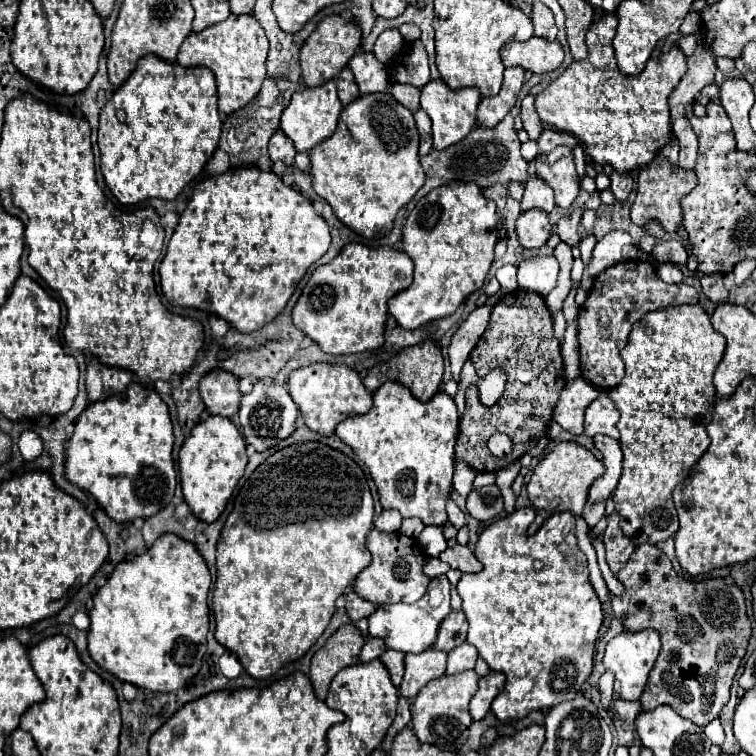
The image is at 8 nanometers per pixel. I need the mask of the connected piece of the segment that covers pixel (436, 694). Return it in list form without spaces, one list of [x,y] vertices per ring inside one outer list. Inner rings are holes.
[[[466,670],[454,676],[444,674],[442,678],[428,682],[412,700],[412,728],[418,740],[434,744],[442,750],[458,752],[468,738],[468,730],[472,724],[468,704],[470,698],[476,694],[476,690],[478,690],[478,674],[474,670]]]

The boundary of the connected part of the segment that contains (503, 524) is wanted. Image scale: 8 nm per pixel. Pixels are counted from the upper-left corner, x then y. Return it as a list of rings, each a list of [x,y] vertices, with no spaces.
[[[518,508],[488,524],[480,532],[474,548],[474,554],[484,562],[484,568],[478,574],[462,574],[458,582],[462,612],[470,624],[468,642],[478,648],[480,658],[486,660],[490,670],[506,676],[504,690],[492,702],[492,712],[500,720],[520,720],[532,710],[548,710],[556,702],[574,698],[592,674],[596,634],[604,618],[600,600],[588,582],[586,556],[576,542],[574,514],[554,514],[534,536],[528,536],[526,528],[535,517],[534,508]]]

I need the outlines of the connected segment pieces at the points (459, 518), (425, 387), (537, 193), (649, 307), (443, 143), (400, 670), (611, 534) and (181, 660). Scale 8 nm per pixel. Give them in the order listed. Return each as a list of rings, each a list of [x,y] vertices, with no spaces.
[[[448,500],[446,512],[448,512],[448,520],[452,522],[454,528],[462,528],[462,526],[464,526],[464,512],[462,512],[452,500]]]
[[[424,340],[424,342],[416,344],[416,346],[404,348],[404,350],[398,352],[392,360],[370,368],[370,372],[368,372],[366,378],[364,378],[364,386],[366,386],[366,390],[376,392],[378,386],[382,386],[384,382],[392,380],[392,382],[400,382],[402,386],[410,388],[410,392],[412,392],[412,396],[414,396],[416,400],[428,402],[428,400],[438,392],[438,388],[440,388],[440,384],[442,384],[442,374],[444,374],[444,360],[442,360],[440,348],[436,346],[434,340]]]
[[[530,178],[526,182],[526,190],[522,196],[522,212],[530,210],[530,208],[540,208],[544,212],[552,212],[554,210],[554,194],[550,190],[550,186],[542,180],[542,178]]]
[[[634,260],[622,262],[606,268],[596,280],[594,286],[580,310],[578,316],[578,340],[580,340],[580,368],[582,376],[602,390],[612,390],[620,384],[624,376],[624,362],[620,350],[626,346],[632,324],[642,316],[654,310],[680,304],[696,304],[698,292],[686,284],[666,284],[658,278],[656,268],[650,262]]]
[[[430,80],[422,88],[420,108],[430,116],[432,120],[432,138],[434,138],[434,150],[444,150],[446,146],[460,142],[470,134],[470,130],[476,126],[476,106],[480,102],[478,88],[460,88],[450,90],[444,80]]]
[[[386,650],[380,660],[388,668],[390,678],[392,678],[392,684],[398,688],[400,686],[400,680],[402,680],[402,674],[404,674],[404,654],[402,652],[396,652],[396,650]]]
[[[614,510],[610,516],[608,516],[608,526],[606,526],[606,532],[602,534],[602,542],[606,546],[606,558],[608,558],[608,566],[612,572],[618,572],[622,566],[626,566],[630,554],[634,552],[634,544],[630,538],[626,538],[618,526],[618,512]]]
[[[166,534],[166,538],[160,538],[158,542],[154,542],[152,548],[148,548],[148,552],[144,552],[142,556],[136,556],[134,560],[124,560],[116,566],[116,570],[112,572],[112,576],[108,578],[108,582],[104,584],[104,588],[100,588],[100,592],[94,596],[94,608],[88,614],[92,624],[88,628],[88,652],[92,656],[92,660],[106,672],[110,672],[112,676],[116,676],[120,682],[130,682],[138,688],[150,690],[150,692],[174,692],[178,688],[182,688],[192,676],[198,674],[200,666],[202,666],[202,656],[206,654],[206,634],[208,634],[208,626],[210,626],[210,608],[208,608],[208,590],[210,590],[210,572],[206,566],[206,560],[198,554],[198,550],[194,550],[194,546],[182,542],[180,538],[174,538],[174,534]]]

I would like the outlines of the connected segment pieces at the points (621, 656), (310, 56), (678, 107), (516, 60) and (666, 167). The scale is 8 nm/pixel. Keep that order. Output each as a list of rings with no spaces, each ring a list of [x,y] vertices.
[[[656,630],[622,632],[608,642],[606,654],[604,654],[604,666],[606,666],[606,670],[612,670],[616,674],[614,690],[620,692],[622,700],[638,700],[642,696],[642,690],[644,690],[648,674],[658,658],[658,652],[660,652],[660,634]]]
[[[338,14],[324,18],[300,50],[300,66],[302,66],[304,86],[316,88],[316,86],[336,78],[340,74],[340,70],[350,62],[350,58],[358,52],[360,42],[362,42],[362,32],[354,22],[342,20]]]
[[[700,44],[692,56],[688,56],[688,70],[678,82],[678,86],[672,90],[668,98],[670,118],[680,118],[688,112],[690,104],[696,102],[700,90],[714,82],[716,72],[716,56],[706,44]]]
[[[532,36],[526,42],[512,40],[502,46],[500,54],[502,54],[502,62],[506,68],[522,66],[524,70],[536,72],[536,74],[552,72],[564,60],[564,50],[562,50],[560,42],[556,42],[556,40],[550,42],[550,40],[538,38],[538,36]]]
[[[656,156],[646,168],[640,170],[638,176],[638,196],[632,204],[632,222],[636,226],[646,226],[648,222],[658,222],[668,234],[676,234],[682,226],[682,212],[680,212],[680,200],[686,196],[694,186],[698,184],[696,172],[686,170],[678,164],[670,164],[666,158]]]

